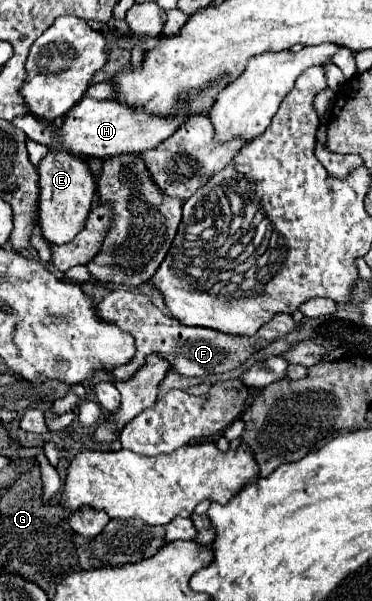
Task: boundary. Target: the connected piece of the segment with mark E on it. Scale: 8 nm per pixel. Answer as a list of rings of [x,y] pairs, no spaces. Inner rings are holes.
[[[50,149],[38,165],[40,173],[40,227],[42,237],[52,245],[70,243],[86,225],[94,199],[94,177],[82,157]]]

